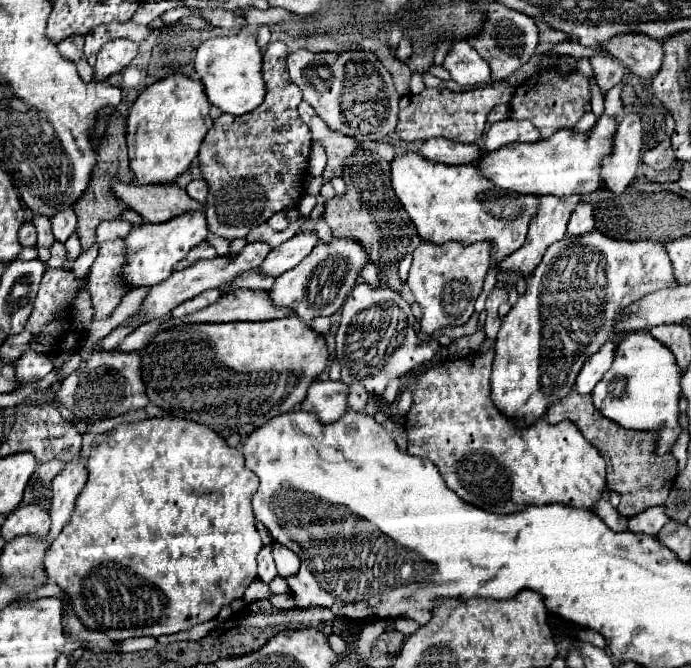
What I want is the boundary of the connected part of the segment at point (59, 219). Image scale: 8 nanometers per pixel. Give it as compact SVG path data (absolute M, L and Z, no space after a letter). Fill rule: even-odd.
M67 208L67 210L63 210L63 212L59 212L59 214L55 214L55 216L51 218L51 226L53 226L55 240L61 242L61 244L65 244L67 238L69 238L69 236L75 232L75 228L77 228L77 216L75 216L75 212L73 212L71 208Z

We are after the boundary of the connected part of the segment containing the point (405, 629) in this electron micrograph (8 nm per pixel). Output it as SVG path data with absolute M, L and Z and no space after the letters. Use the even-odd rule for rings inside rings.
M397 618L397 620L393 620L393 628L395 628L397 632L409 636L409 634L413 634L413 632L419 628L419 624L413 622L413 620L409 620L409 618Z

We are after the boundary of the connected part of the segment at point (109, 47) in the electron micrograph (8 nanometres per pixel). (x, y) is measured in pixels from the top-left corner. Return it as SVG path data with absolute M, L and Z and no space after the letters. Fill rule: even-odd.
M125 38L103 44L101 50L97 52L97 62L93 66L95 80L103 82L109 76L121 72L137 56L137 52L139 52L139 44Z

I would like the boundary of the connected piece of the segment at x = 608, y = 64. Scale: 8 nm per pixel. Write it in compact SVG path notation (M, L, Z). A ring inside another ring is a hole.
M603 54L593 56L591 66L593 66L595 80L597 80L597 84L599 84L603 94L607 94L615 84L621 82L623 66L613 56L603 56Z

